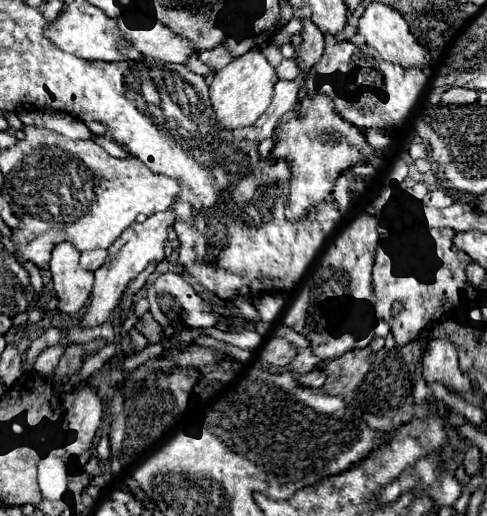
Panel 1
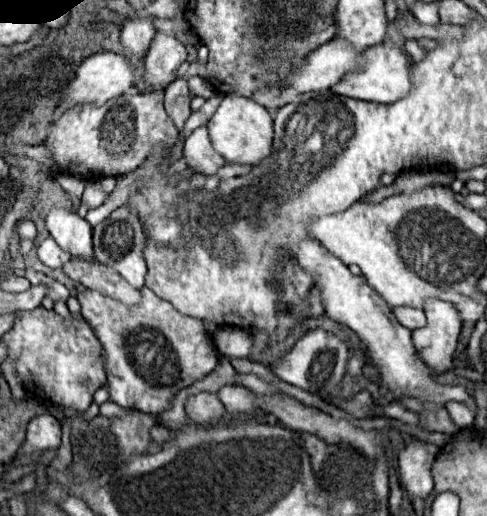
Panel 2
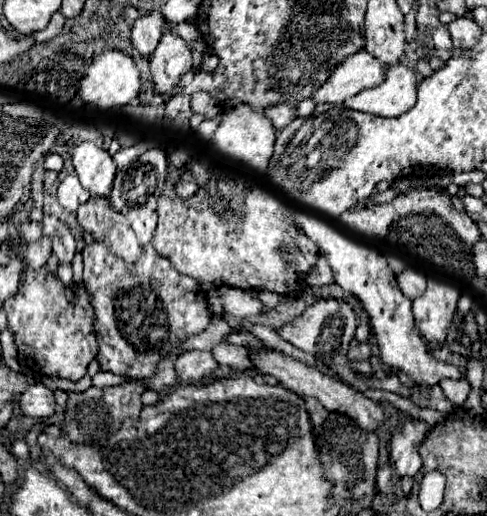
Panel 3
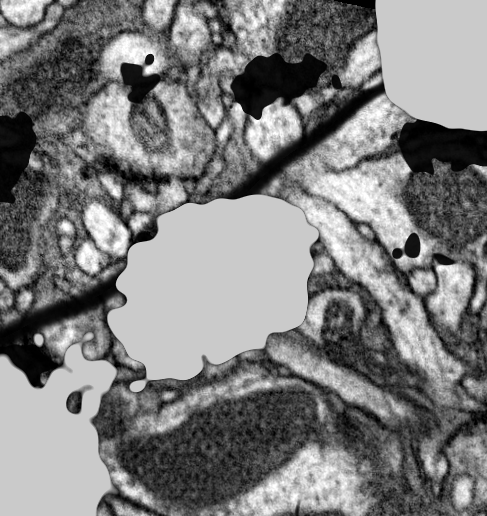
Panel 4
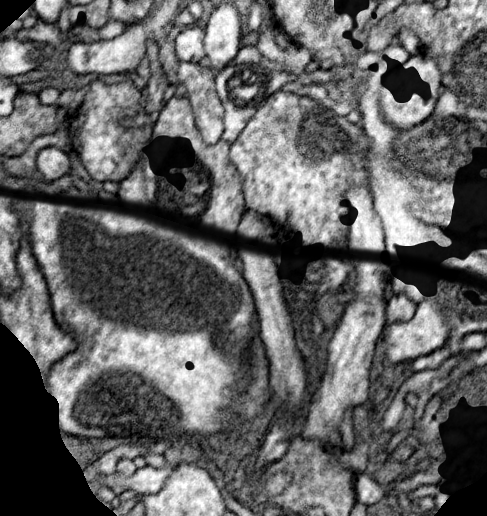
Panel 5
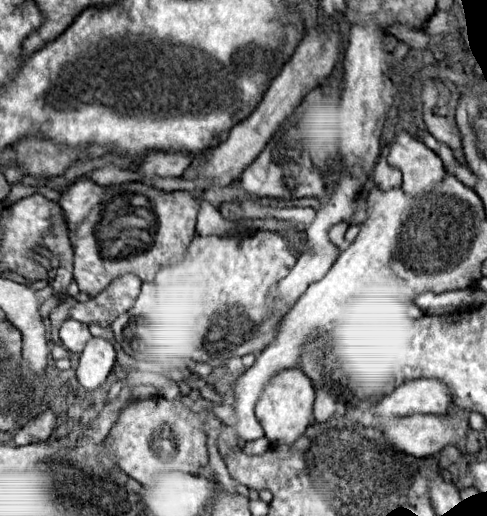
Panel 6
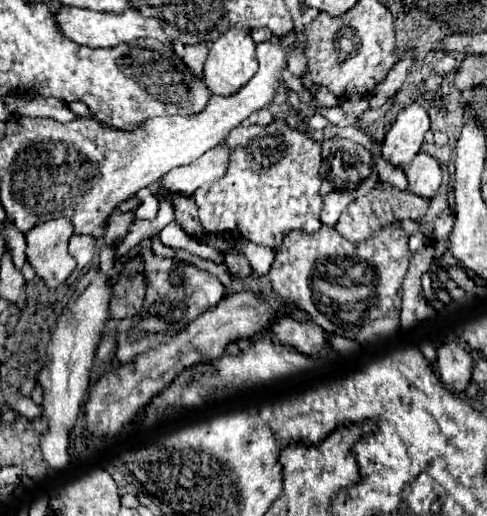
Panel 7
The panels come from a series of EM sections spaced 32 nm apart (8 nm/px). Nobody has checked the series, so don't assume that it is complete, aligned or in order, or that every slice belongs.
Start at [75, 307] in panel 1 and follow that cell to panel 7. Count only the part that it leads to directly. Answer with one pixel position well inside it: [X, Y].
[47, 245]

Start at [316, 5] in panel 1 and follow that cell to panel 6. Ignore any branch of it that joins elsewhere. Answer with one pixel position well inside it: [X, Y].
[232, 515]

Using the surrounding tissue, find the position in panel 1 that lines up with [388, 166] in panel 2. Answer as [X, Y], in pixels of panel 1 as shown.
[91, 115]

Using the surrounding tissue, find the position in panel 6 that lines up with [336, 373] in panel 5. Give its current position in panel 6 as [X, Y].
[357, 93]

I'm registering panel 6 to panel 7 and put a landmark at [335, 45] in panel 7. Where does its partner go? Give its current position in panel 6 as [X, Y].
[175, 443]

